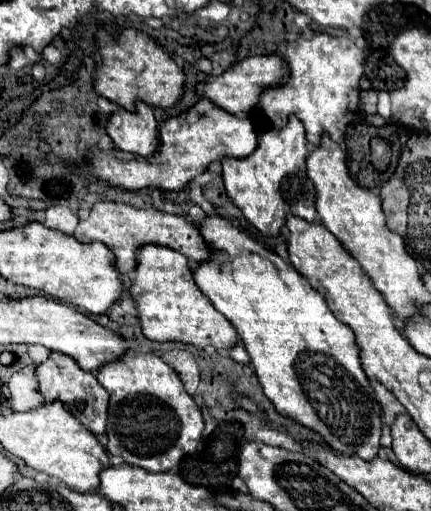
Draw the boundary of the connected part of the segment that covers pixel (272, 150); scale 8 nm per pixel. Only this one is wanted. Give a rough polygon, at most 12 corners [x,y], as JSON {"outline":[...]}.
{"outline":[[304,126],[224,158],[232,204],[262,234],[316,220]]}

